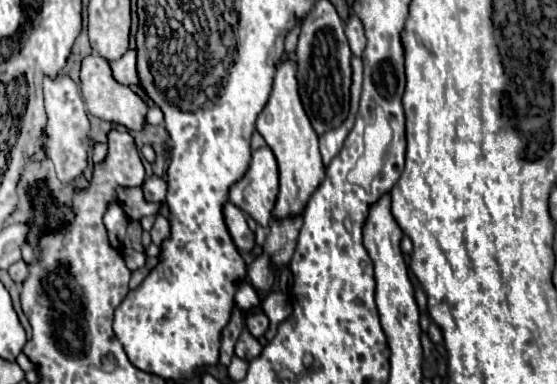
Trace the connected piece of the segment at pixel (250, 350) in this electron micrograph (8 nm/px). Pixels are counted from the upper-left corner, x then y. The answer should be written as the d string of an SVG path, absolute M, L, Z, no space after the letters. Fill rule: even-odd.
M242 330L238 342L236 342L236 356L242 358L242 360L254 360L262 354L262 346L260 342L248 332L248 330Z

